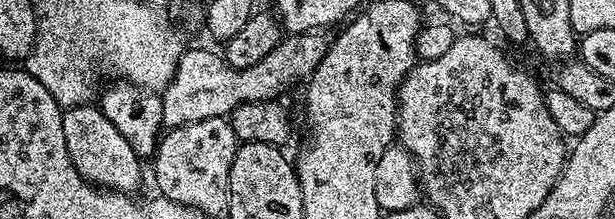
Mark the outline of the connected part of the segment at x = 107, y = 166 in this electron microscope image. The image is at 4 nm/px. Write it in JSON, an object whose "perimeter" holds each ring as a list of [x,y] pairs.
{"perimeter":[[[97,104],[69,106],[63,112],[64,123],[64,147],[68,147],[68,155],[72,159],[72,167],[80,171],[85,181],[97,185],[103,189],[113,189],[116,193],[135,192],[134,188],[142,181],[143,162],[128,147],[128,139],[108,123],[108,119],[102,114]]]}

